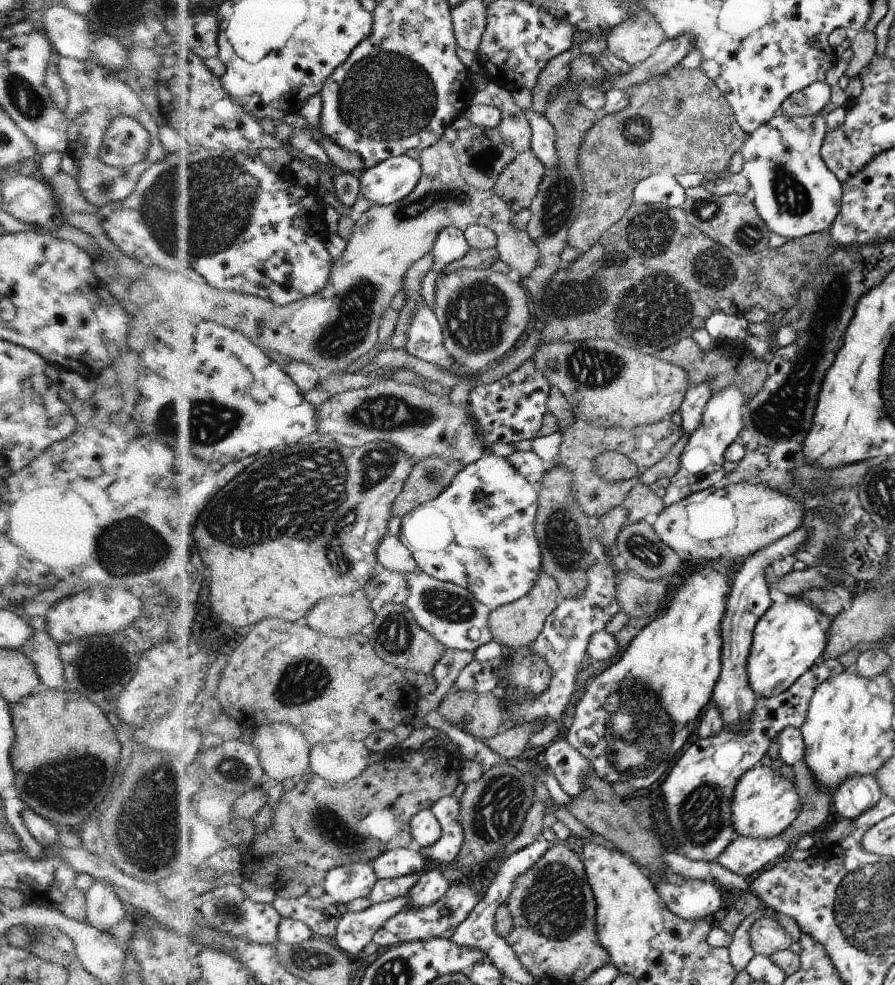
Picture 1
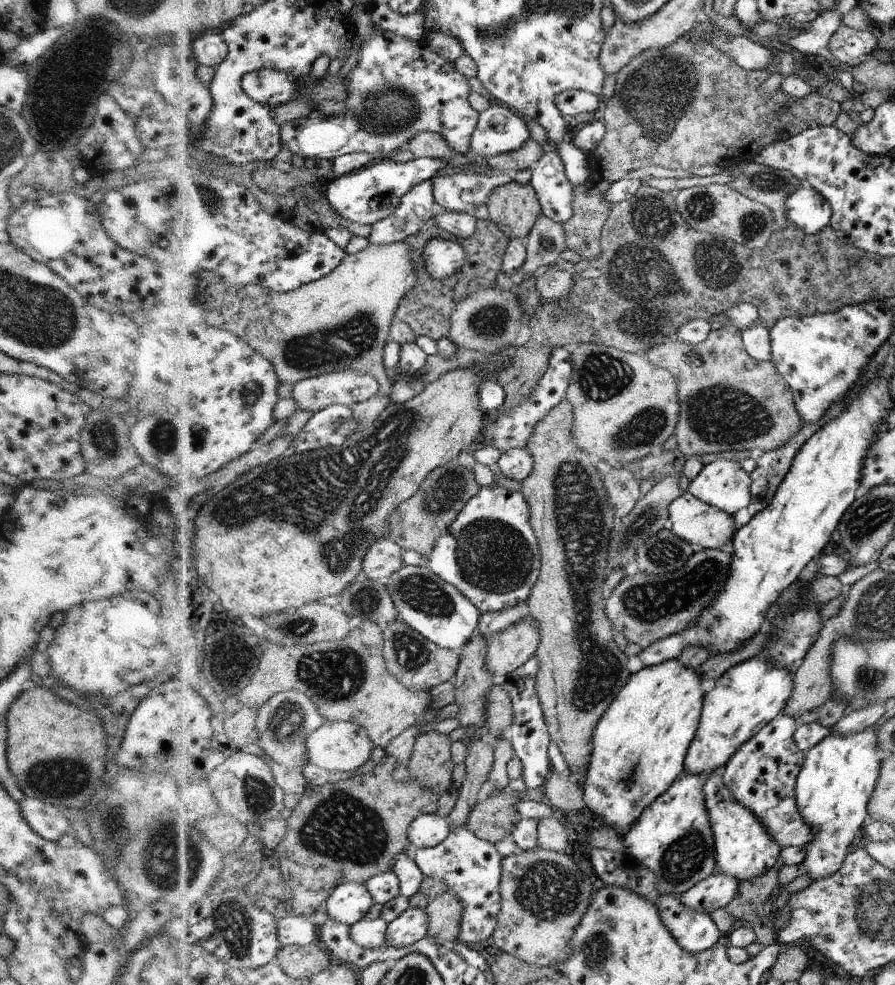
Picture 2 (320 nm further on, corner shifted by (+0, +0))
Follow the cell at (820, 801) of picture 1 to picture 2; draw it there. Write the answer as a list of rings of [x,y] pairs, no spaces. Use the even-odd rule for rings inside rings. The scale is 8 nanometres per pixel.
[[[779,859],[774,868],[741,884],[737,897],[726,907],[726,912],[737,920],[752,924],[757,941],[766,948],[773,945],[777,934],[771,917],[769,903],[780,889],[778,871],[784,866],[784,860]]]

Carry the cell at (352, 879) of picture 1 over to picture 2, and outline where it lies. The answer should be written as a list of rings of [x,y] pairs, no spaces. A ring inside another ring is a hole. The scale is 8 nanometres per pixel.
[[[346,880],[345,884],[333,891],[325,909],[329,917],[337,922],[354,927],[366,919],[375,904],[376,900],[367,884]]]

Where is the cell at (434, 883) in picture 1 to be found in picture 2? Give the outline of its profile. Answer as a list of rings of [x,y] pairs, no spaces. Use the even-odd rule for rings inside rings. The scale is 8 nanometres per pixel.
[[[411,907],[400,918],[390,923],[389,946],[404,948],[420,942],[428,935],[428,924],[426,908]]]

